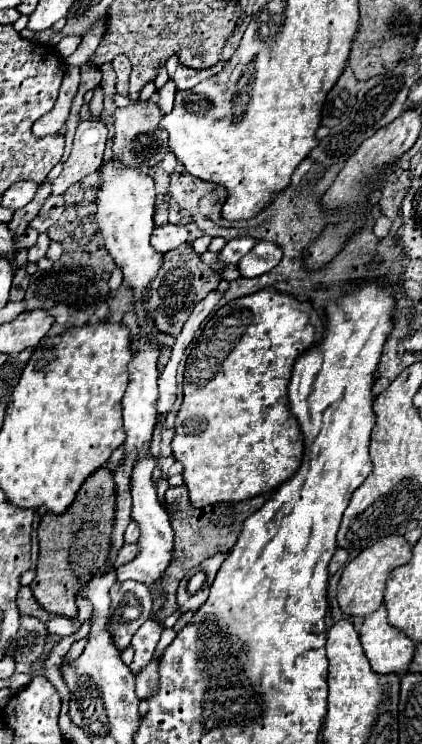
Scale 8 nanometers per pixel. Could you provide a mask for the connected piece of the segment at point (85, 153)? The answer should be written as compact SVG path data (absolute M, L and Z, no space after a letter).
M101 120L81 122L69 158L63 164L61 176L51 184L53 194L63 194L71 184L79 182L87 174L97 172L103 160L103 150L107 142L107 128Z

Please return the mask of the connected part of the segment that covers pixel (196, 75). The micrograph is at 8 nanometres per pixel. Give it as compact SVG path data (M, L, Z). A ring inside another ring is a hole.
M171 56L165 66L167 66L167 72L169 72L169 78L177 84L177 90L191 90L191 88L197 86L201 80L205 80L205 78L215 76L217 72L221 72L224 62L219 61L208 69L197 70L183 66L183 64L177 60L177 56L175 56L175 58Z

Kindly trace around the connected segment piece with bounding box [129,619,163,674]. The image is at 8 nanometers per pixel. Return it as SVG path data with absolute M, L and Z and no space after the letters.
M154 619L147 620L133 636L133 650L135 650L135 660L129 664L129 670L133 674L139 674L153 658L153 650L159 642L159 636L163 632L163 625Z

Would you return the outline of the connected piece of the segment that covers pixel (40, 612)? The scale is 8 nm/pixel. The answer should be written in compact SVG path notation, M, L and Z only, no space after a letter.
M29 586L21 588L19 590L19 596L17 596L17 606L19 606L19 612L21 614L27 614L27 616L33 616L33 618L39 618L41 622L49 622L51 620L51 614L39 606L39 602L35 600L33 592Z

